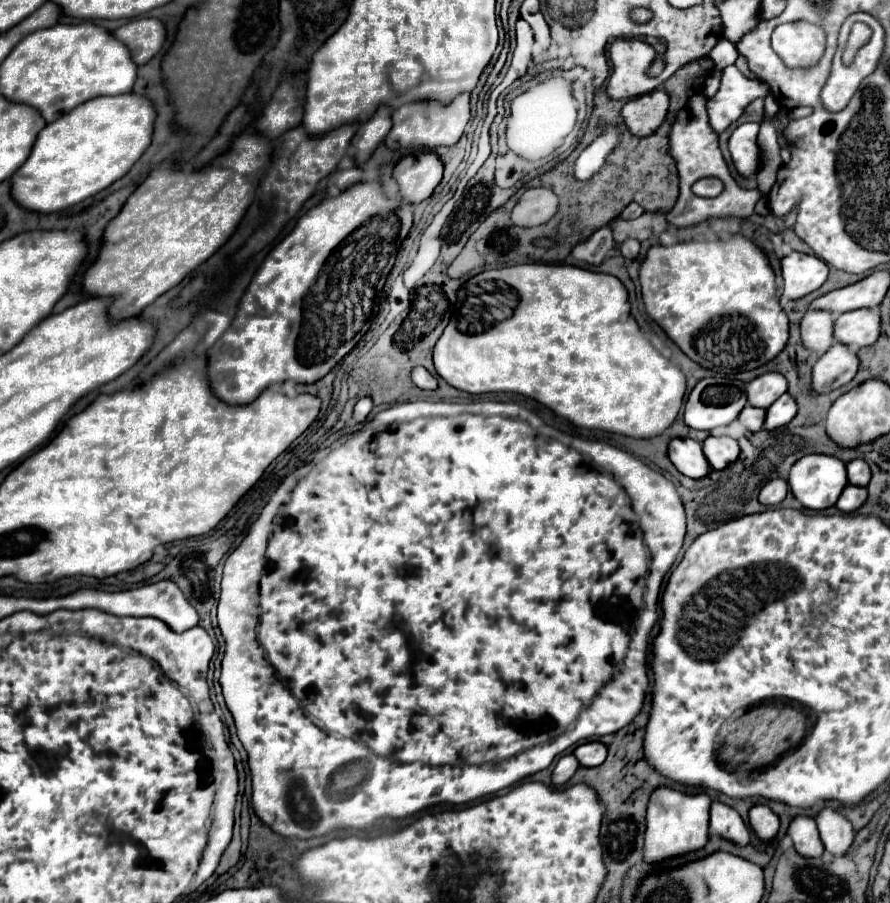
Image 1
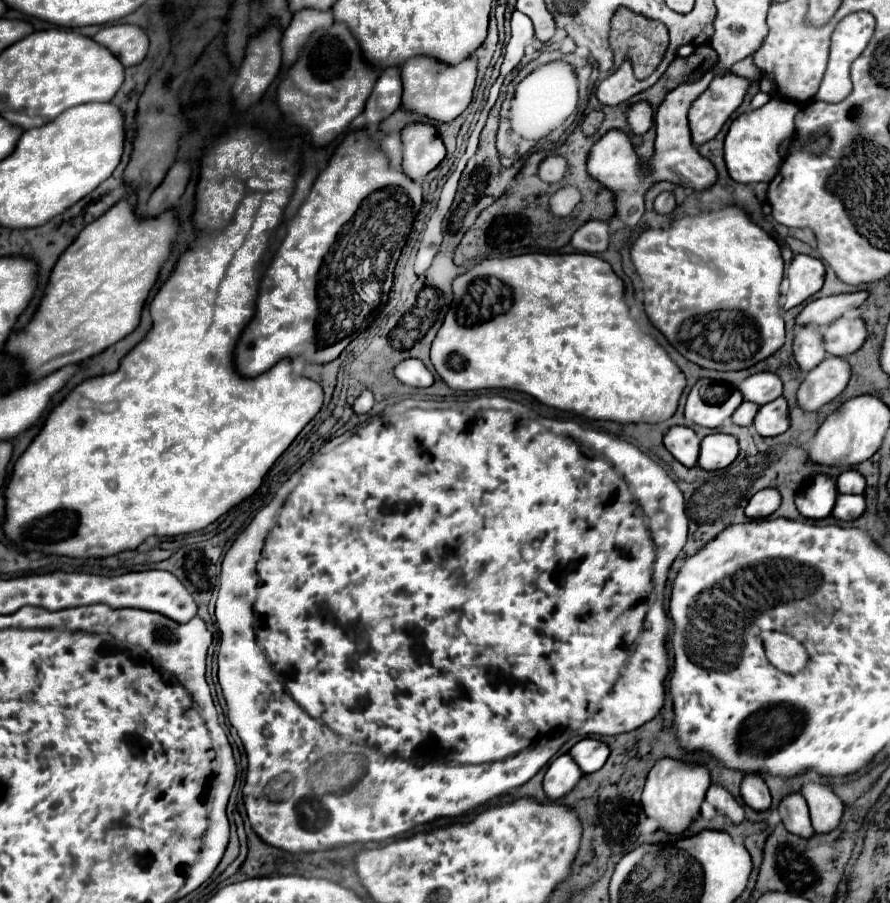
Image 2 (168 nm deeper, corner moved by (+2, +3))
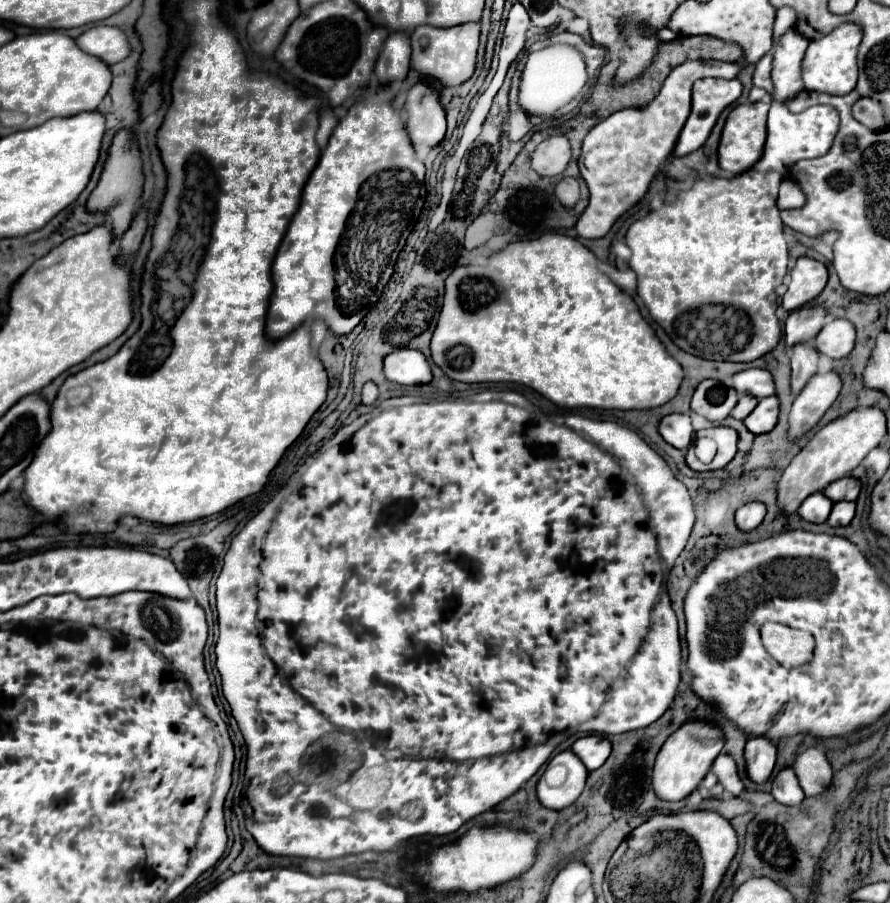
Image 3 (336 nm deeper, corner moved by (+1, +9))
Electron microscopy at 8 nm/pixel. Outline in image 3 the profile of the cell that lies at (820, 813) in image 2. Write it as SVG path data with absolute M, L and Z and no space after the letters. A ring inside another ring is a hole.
M818 748L804 750L794 762L794 772L808 798L820 796L832 782L832 768Z

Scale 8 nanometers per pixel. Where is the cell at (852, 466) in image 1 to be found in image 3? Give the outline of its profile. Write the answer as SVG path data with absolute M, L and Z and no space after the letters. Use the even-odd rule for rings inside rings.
M854 476L848 478L838 478L836 482L832 482L832 486L828 486L824 490L824 494L832 500L832 502L840 502L840 500L856 500L860 494L862 482Z

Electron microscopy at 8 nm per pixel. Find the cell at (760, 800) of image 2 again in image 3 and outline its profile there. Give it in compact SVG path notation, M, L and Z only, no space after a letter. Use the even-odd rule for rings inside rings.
M764 736L748 738L744 748L744 760L746 760L746 774L756 784L766 784L772 776L774 760L776 760L776 746L766 740Z

